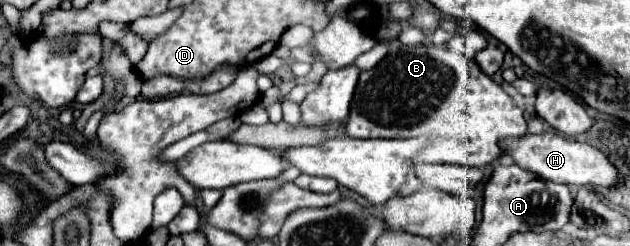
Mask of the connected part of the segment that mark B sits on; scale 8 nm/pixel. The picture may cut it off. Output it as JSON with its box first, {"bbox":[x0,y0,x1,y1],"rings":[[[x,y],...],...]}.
{"bbox":[344,45,526,167],"rings":[[[400,45],[376,67],[360,73],[344,131],[354,139],[426,137],[430,139],[430,147],[416,155],[416,163],[460,163],[482,167],[502,153],[498,147],[500,137],[520,137],[526,133],[526,121],[524,111],[516,107],[512,97],[492,81],[472,57],[436,45]]]}

